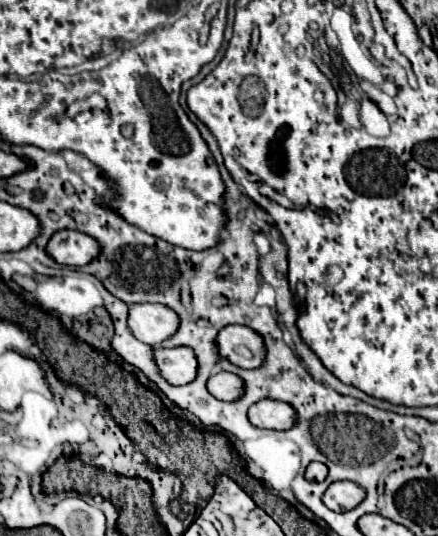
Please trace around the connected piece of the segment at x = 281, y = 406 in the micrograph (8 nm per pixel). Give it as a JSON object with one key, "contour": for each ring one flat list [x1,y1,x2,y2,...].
{"contour":[[273,399,257,401,247,411,247,419,251,421,251,425,259,429,289,429,293,427,295,417,297,415,293,413,291,405]]}

